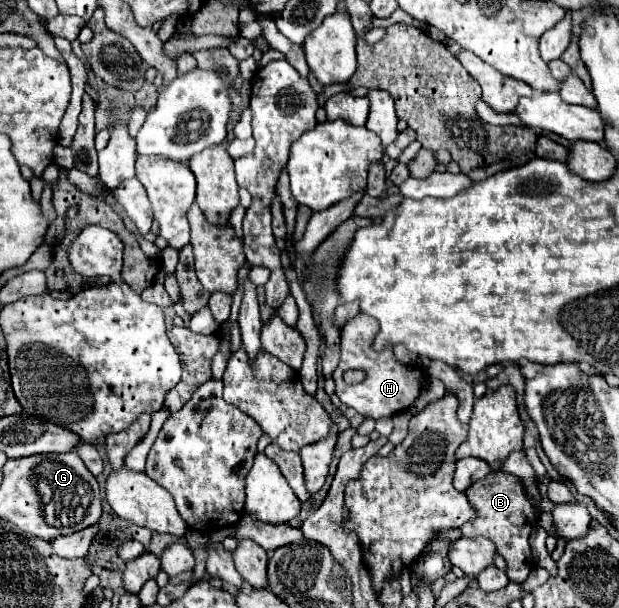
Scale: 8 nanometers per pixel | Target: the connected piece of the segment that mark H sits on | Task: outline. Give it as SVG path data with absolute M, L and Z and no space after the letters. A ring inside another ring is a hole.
M359 312L355 318L351 318L341 330L341 360L333 372L333 378L337 384L337 396L343 400L343 404L355 408L365 418L375 418L375 420L387 418L387 416L393 416L395 412L411 408L425 384L423 370L419 370L419 366L413 366L413 364L411 366L401 364L395 358L393 348L373 350L373 340L377 332L379 332L377 320L367 316L365 312ZM347 370L363 370L367 378L361 384L347 386L343 382L343 374Z

